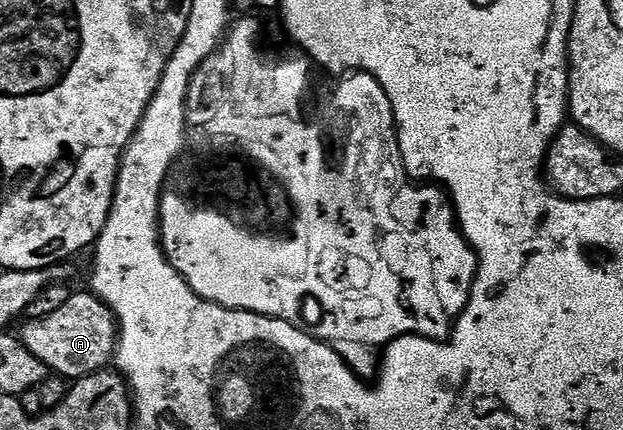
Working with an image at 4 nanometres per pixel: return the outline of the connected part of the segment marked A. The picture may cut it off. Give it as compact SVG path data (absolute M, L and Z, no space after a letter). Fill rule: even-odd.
M75 291L56 310L56 314L48 314L48 318L39 320L27 319L26 325L20 331L20 338L28 350L44 366L54 374L57 374L67 381L73 382L82 376L93 372L103 371L106 364L115 359L118 347L118 321L114 311L104 303L100 297L94 295L93 291Z

